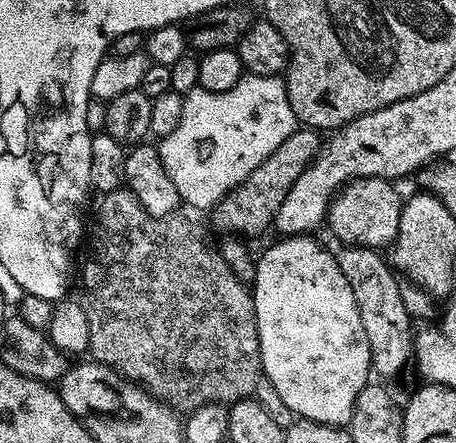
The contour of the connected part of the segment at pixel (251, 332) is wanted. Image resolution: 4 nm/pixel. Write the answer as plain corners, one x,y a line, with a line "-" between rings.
127,188
113,190
109,194
101,194
101,203
97,206
97,215
93,218
93,239
89,242
89,263
81,274
81,282
85,285
83,305
87,312
87,324
91,324
88,353
92,361
101,362
116,370
122,379
140,384
154,397
160,398
166,406
178,412
188,412
203,404
223,402
232,404
240,398
248,398
255,394
256,375
262,372
261,349
259,348
259,328
255,316
255,304
250,287
236,278
228,264
224,262
220,249
209,247
209,238
205,230
193,218
184,218
181,212
168,214
162,218
151,216
139,200

